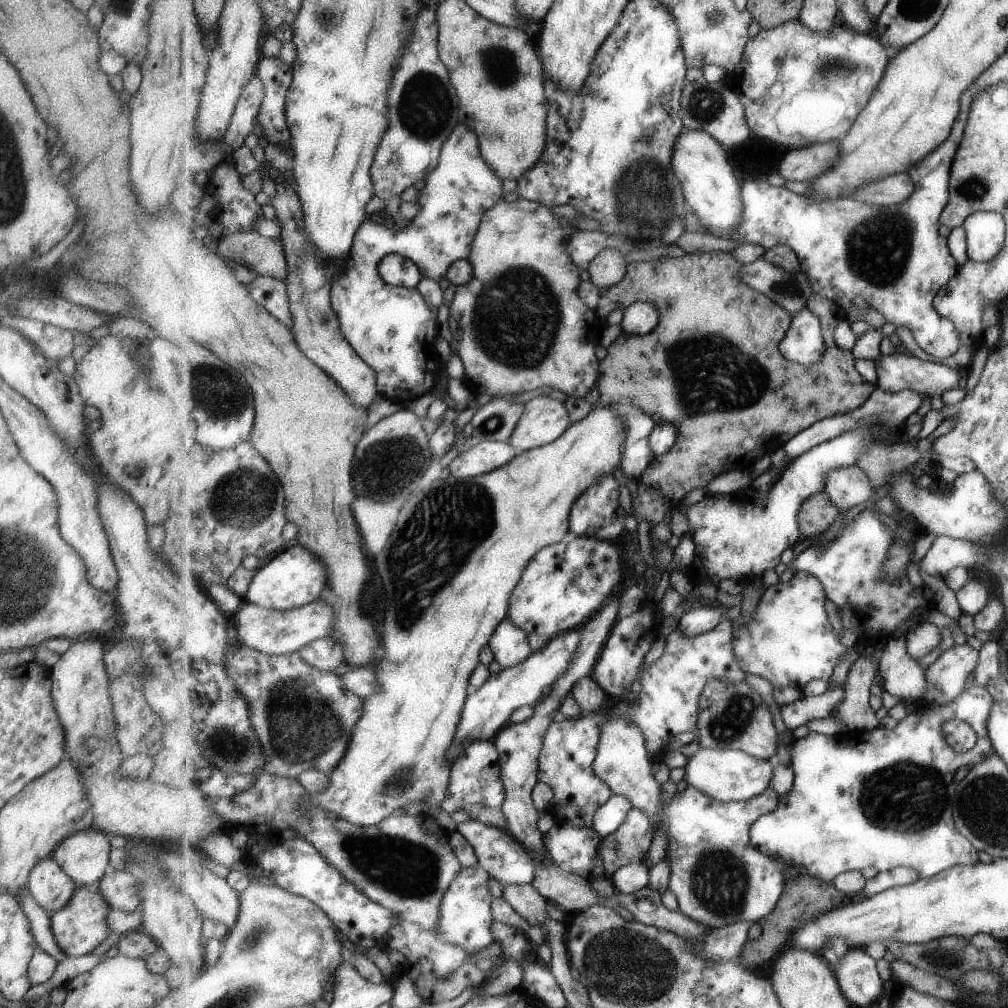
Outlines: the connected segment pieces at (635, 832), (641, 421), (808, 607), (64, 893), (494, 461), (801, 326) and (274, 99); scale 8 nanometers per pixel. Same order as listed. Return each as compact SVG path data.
M631 808L619 830L603 839L600 846L599 859L604 863L604 874L612 878L619 868L642 862L651 848L653 832L655 824L651 818L643 810Z
M619 402L611 408L623 418L623 426L627 430L620 474L625 479L639 481L657 456L651 448L649 436L658 423L635 404Z
M796 572L789 582L778 582L767 587L767 592L757 608L757 614L753 614L751 620L745 620L737 611L733 612L735 656L740 661L740 668L745 673L766 679L777 688L796 687L799 692L803 692L816 679L830 682L835 668L843 660L843 654L847 654L847 650L851 650L852 647L843 646L841 636L833 630L825 610L827 599L827 590L817 576L807 572Z
M47 857L31 868L26 888L41 910L50 915L69 902L77 886L67 878L53 858Z
M486 441L481 444L473 444L471 450L467 450L457 458L450 466L450 473L456 479L473 479L474 477L493 472L497 468L509 464L511 460L518 457L520 452L509 442Z
M808 308L793 316L793 328L787 332L781 342L780 350L783 356L797 364L815 364L823 360L825 354L822 325Z
M267 56L263 57L258 65L257 75L265 86L265 99L259 112L258 124L264 131L267 141L271 140L275 144L289 148L292 133L289 132L286 118L294 69L290 64L285 64L281 58Z

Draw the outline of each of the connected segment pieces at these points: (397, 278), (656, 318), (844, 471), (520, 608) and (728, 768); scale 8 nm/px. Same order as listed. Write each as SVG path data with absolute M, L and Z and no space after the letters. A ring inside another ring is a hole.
M389 254L383 258L380 274L387 284L409 289L416 288L423 279L421 268L413 260L399 254Z
M638 300L625 308L622 329L629 335L647 336L661 323L661 310L648 300Z
M857 464L831 470L825 478L825 491L846 514L871 506L876 490L871 486L869 476Z
M570 533L559 544L553 544L539 552L535 560L529 564L521 578L520 584L509 598L509 613L507 618L519 628L523 628L528 635L539 634L549 640L560 636L562 633L579 629L583 620L590 620L595 612L599 613L605 600L611 596L613 586L623 580L623 558L619 548L613 542L599 540L591 536L576 536Z
M699 748L689 757L684 778L688 785L705 792L710 798L720 802L741 802L751 800L770 788L771 780L775 776L775 767L774 760L759 759L741 750Z

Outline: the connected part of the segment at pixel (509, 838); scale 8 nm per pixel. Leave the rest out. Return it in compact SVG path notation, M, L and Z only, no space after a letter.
M471 819L459 824L457 831L471 844L478 858L478 865L500 884L527 885L533 883L537 868L526 848L505 828L483 824Z

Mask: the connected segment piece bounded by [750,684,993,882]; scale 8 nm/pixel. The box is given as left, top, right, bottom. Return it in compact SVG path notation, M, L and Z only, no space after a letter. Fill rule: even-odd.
M971 684L951 704L921 706L916 713L908 713L893 730L881 726L866 736L852 738L810 732L806 737L794 740L790 754L790 766L795 774L793 790L781 797L775 812L761 816L753 824L750 844L765 856L805 866L808 875L825 882L834 882L843 872L861 871L870 866L878 872L898 867L913 868L922 878L932 878L955 866L979 864L979 850L955 824L955 774L962 767L971 768L983 762L991 754L988 718L992 706L993 700L986 688ZM949 720L973 726L978 733L978 744L973 750L961 753L948 744L943 724Z

